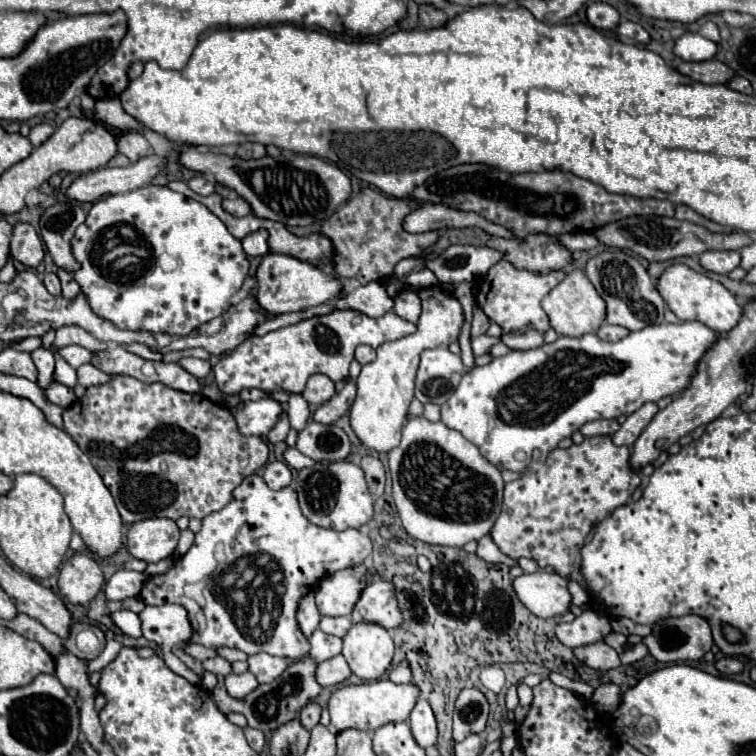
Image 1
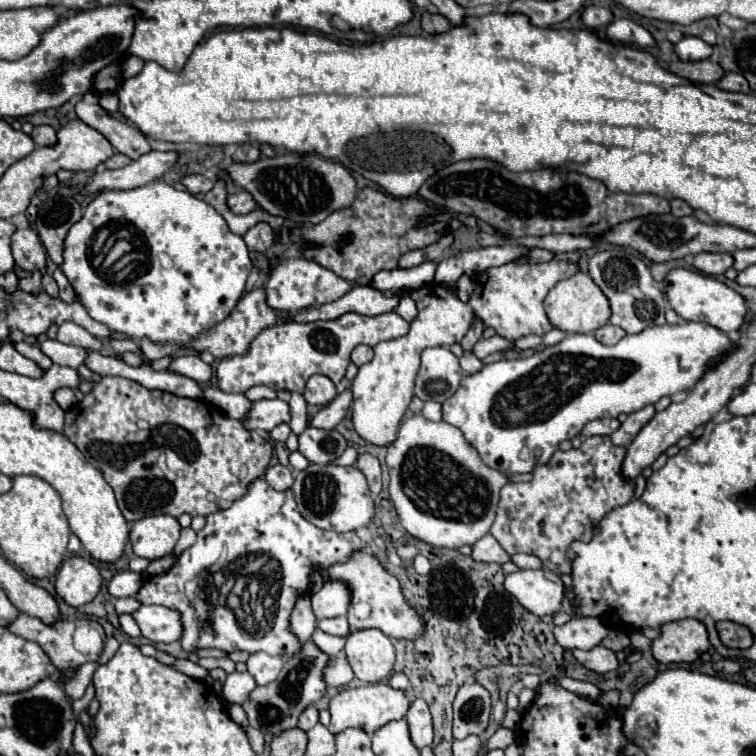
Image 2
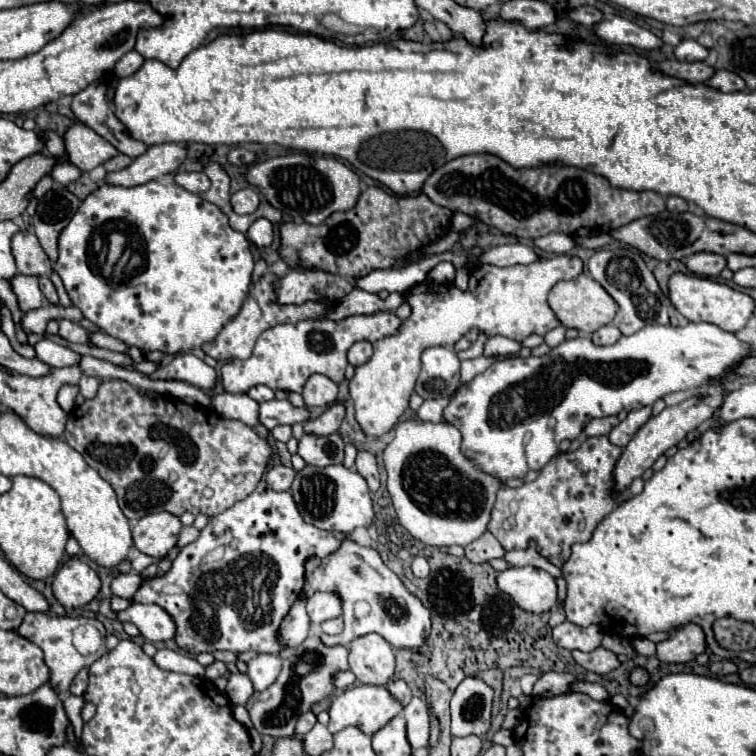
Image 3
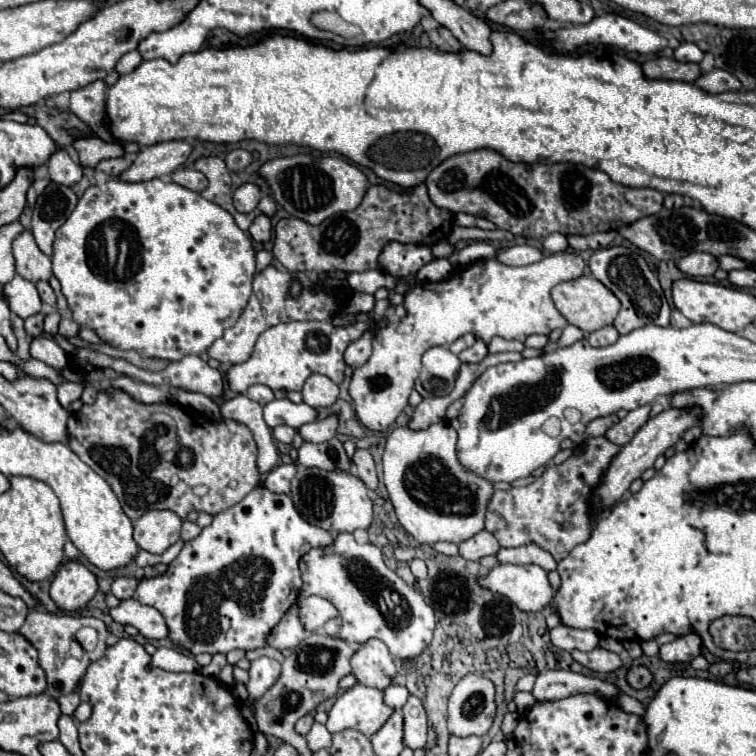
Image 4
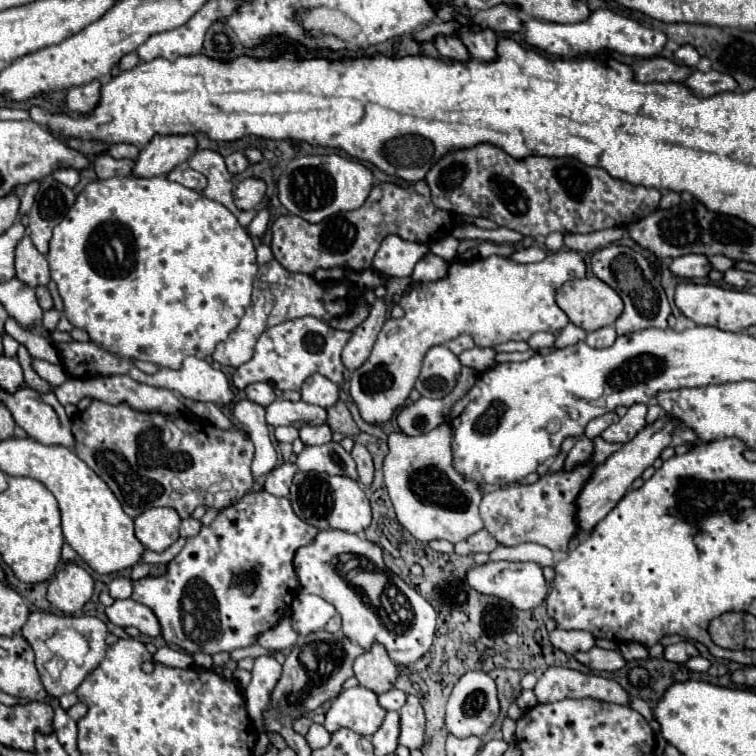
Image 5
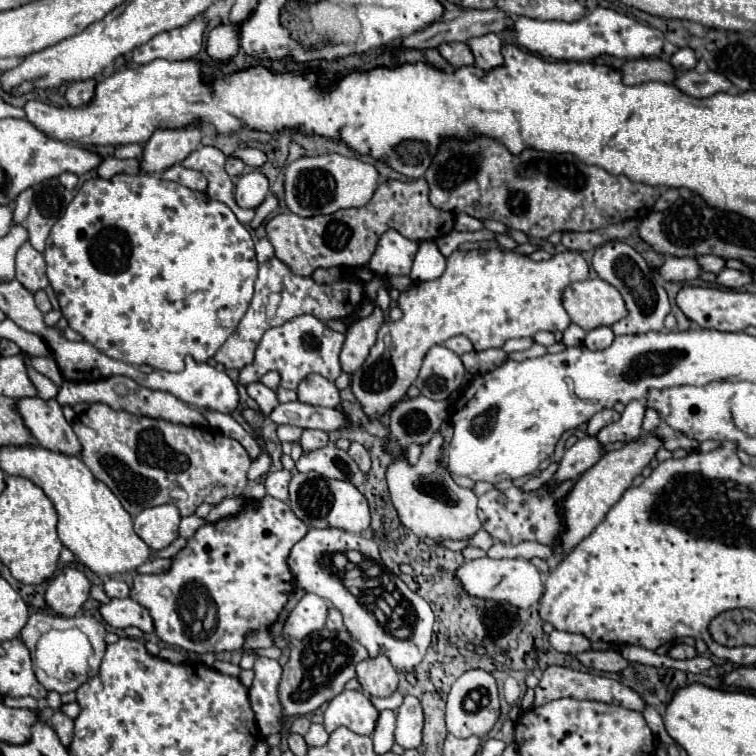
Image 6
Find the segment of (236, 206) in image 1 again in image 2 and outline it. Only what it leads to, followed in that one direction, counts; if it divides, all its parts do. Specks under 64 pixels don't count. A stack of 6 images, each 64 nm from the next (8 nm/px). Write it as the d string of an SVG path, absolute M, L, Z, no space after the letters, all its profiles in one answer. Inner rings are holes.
M240 190L240 192L232 194L232 196L228 196L228 208L230 208L234 214L248 214L248 212L252 212L256 206L258 206L256 200L254 200L252 194L246 192L246 190Z

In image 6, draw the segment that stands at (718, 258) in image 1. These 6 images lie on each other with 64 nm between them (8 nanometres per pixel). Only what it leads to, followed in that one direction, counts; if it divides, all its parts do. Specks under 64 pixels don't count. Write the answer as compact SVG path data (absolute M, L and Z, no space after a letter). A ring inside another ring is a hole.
M666 256L664 264L660 266L660 276L666 282L684 282L684 280L694 280L700 276L698 262L694 258L674 258Z

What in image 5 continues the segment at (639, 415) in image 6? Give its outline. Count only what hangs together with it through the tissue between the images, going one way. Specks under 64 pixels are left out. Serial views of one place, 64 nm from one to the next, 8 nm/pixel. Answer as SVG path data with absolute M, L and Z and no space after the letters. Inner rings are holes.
M634 404L628 408L628 412L620 418L620 422L608 426L600 436L606 442L620 442L626 444L630 442L644 426L646 426L646 404Z

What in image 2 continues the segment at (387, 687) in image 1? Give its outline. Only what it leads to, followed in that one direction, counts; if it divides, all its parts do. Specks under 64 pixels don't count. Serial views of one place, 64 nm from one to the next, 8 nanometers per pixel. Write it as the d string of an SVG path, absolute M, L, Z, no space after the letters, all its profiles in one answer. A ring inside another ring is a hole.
M386 682L366 684L366 686L360 686L360 688L344 688L340 694L336 694L330 700L328 710L330 710L332 722L330 722L328 730L332 734L338 734L346 728L362 728L366 734L374 734L384 724L404 718L406 712L408 712L408 706L410 706L410 702L406 700L406 694L390 688Z

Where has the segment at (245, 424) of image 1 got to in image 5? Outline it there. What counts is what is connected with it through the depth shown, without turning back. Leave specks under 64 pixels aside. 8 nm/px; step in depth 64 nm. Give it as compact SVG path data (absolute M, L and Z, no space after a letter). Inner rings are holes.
M276 400L266 408L266 420L270 426L322 426L328 420L328 412L320 406L306 404L302 400L288 402L288 400Z

